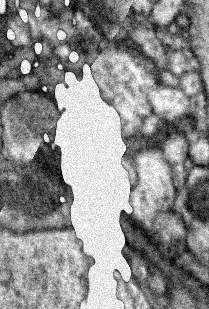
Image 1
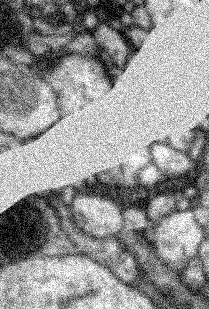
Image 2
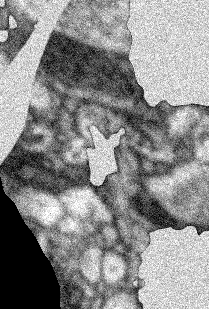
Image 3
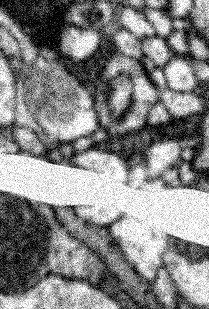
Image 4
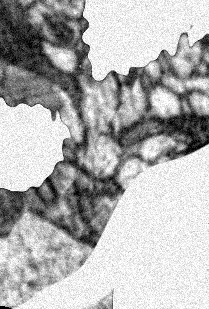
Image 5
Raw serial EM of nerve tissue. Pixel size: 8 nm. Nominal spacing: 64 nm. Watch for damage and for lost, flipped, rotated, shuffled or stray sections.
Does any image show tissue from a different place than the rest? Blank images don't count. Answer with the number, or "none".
none

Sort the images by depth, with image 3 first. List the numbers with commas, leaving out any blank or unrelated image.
3, 5, 4, 2, 1

